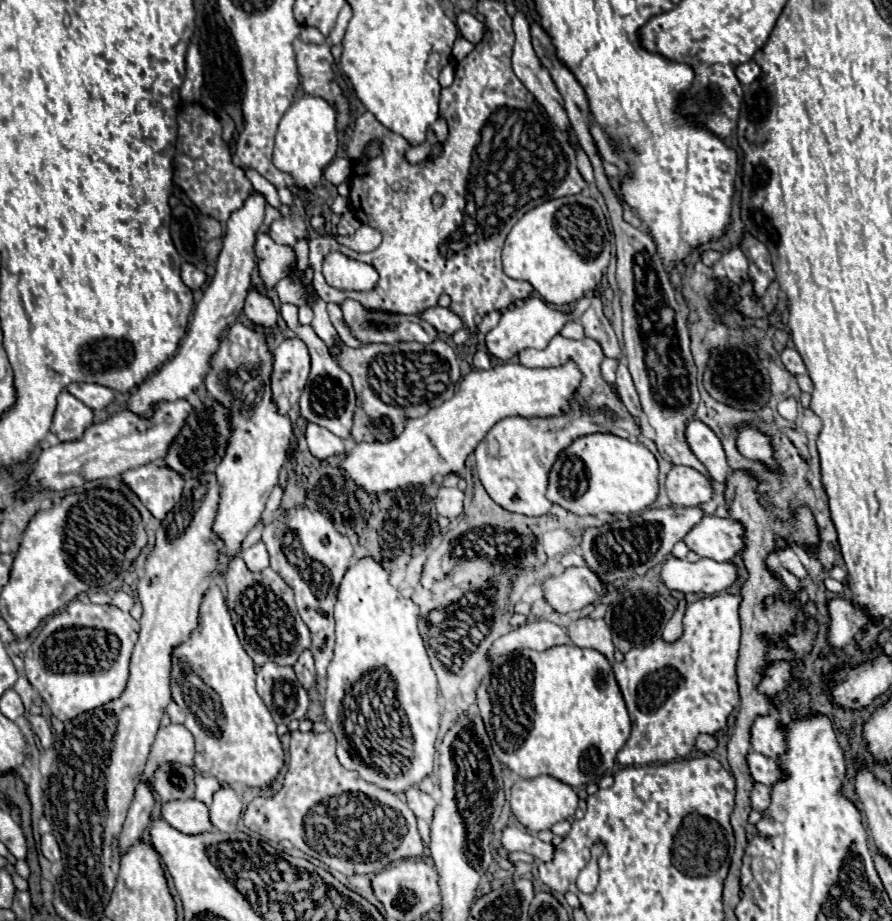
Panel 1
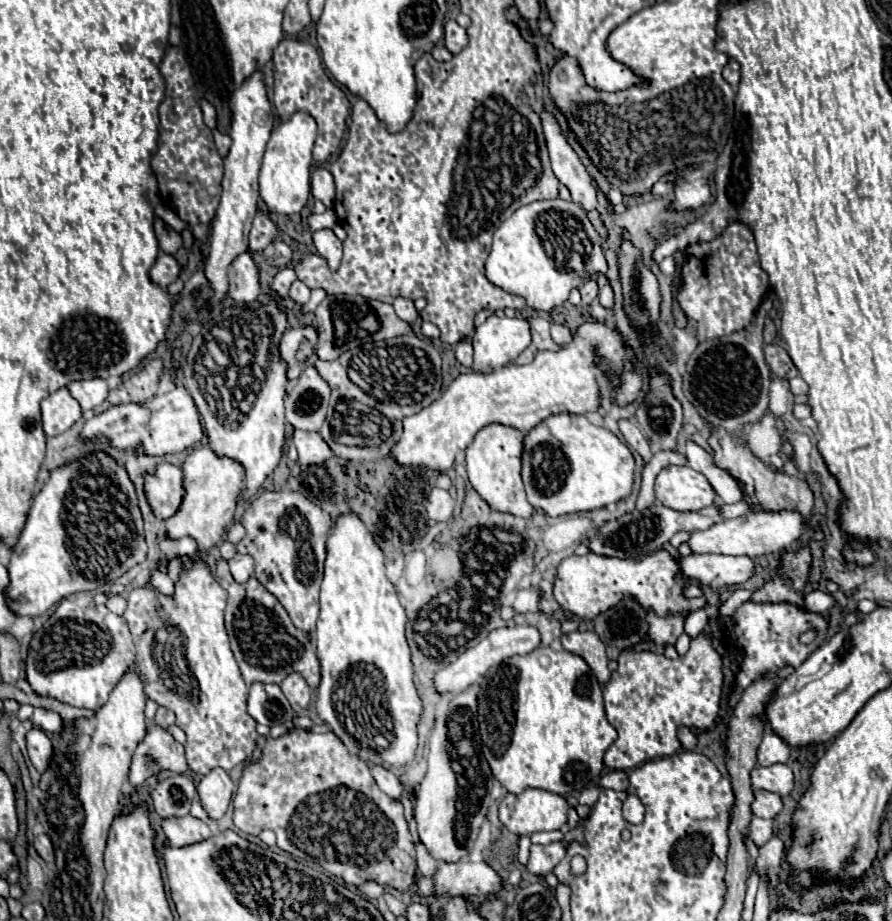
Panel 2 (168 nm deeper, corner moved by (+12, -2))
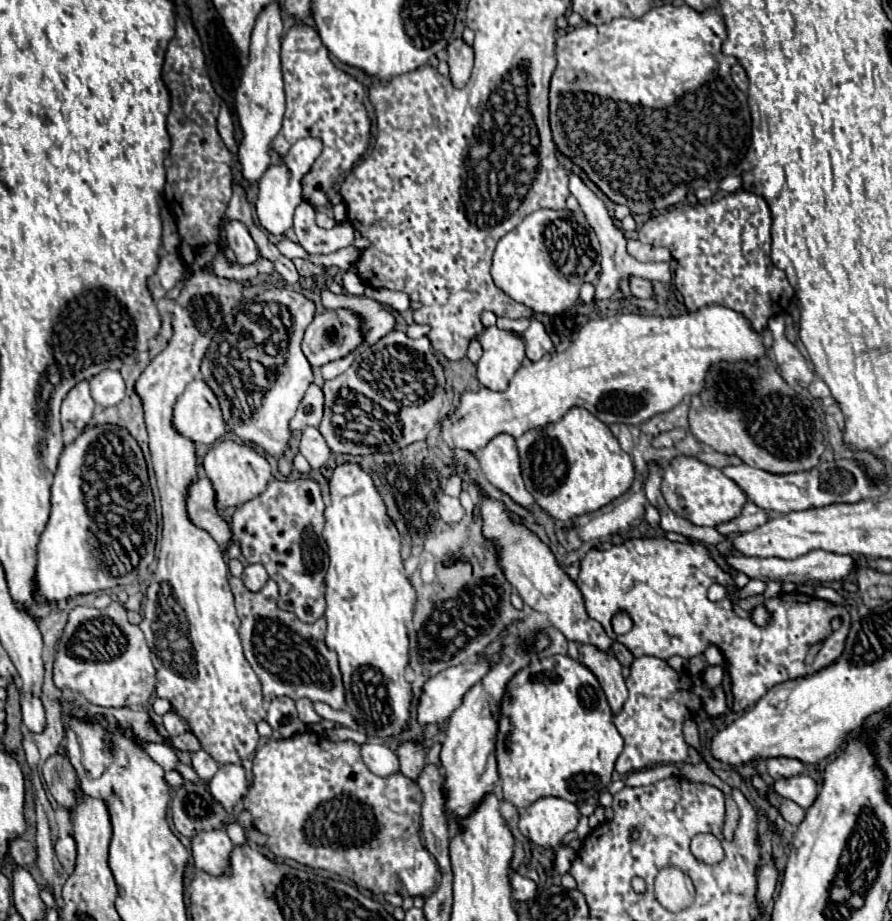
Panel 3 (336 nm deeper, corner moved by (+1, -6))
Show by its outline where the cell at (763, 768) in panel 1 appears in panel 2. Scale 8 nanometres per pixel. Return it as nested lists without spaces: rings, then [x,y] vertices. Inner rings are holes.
[[[786,764],[774,766],[756,766],[752,770],[752,786],[754,790],[768,790],[778,796],[788,796],[794,790],[794,774]]]

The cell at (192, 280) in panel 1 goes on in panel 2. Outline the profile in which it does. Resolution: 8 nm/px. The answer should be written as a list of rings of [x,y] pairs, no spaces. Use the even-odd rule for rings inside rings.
[[[160,252],[160,254],[158,254],[158,260],[156,260],[156,264],[150,268],[148,276],[150,276],[150,280],[152,280],[154,284],[158,284],[160,288],[168,288],[168,286],[180,276],[180,266],[178,266],[178,262],[176,262],[174,256],[170,256],[170,254],[166,254],[166,252]]]

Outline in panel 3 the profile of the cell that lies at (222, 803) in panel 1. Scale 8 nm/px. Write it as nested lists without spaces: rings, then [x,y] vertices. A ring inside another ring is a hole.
[[[221,764],[209,782],[209,790],[225,810],[233,810],[247,792],[247,778],[241,764]]]

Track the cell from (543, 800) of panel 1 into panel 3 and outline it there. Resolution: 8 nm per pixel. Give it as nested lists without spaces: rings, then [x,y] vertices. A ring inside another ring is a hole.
[[[547,796],[519,810],[519,830],[537,846],[553,848],[559,846],[567,832],[575,830],[579,816],[581,814],[575,804]]]

